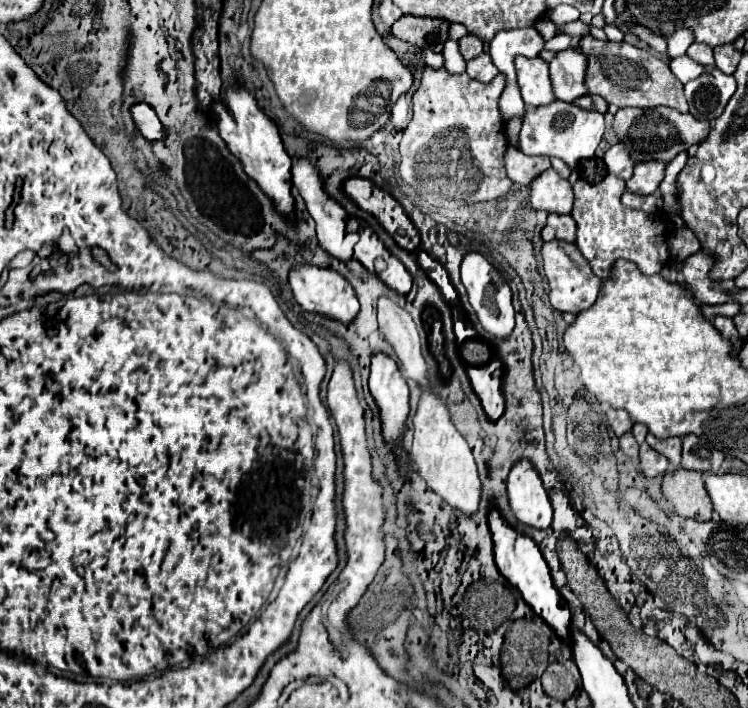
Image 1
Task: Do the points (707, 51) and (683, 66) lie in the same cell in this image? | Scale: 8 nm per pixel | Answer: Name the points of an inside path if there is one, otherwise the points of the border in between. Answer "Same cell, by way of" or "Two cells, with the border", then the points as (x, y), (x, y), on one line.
Two cells, with the border (686, 55), (689, 56), (689, 58), (695, 60), (695, 62), (698, 62), (703, 66), (711, 68)

